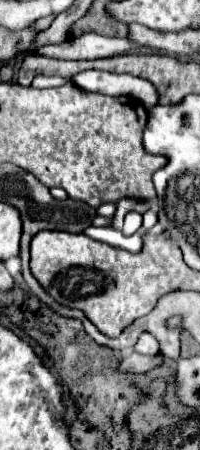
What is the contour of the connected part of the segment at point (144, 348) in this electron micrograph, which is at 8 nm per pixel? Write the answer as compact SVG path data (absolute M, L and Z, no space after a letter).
M144 332L140 338L138 338L138 342L136 342L136 352L140 352L140 354L156 354L160 348L158 348L158 340L154 340L154 336L152 334L148 334L148 332Z

